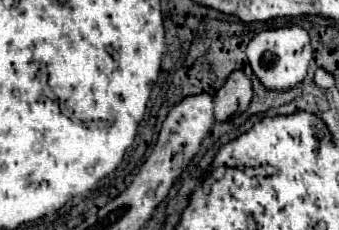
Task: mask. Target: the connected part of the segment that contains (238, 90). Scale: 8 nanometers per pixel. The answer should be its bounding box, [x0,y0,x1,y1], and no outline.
[215,70,253,122]

